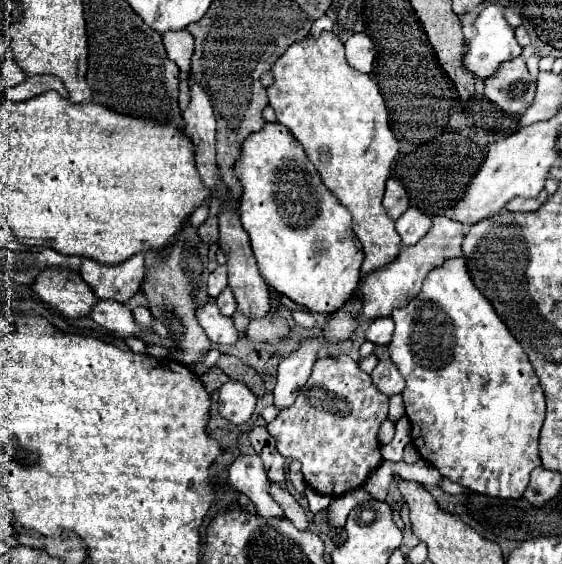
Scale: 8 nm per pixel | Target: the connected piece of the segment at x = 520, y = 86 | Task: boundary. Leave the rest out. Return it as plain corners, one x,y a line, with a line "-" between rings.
524,57
508,61
496,71
496,77
484,81
486,97
508,113
524,113
536,95
534,79
526,69

